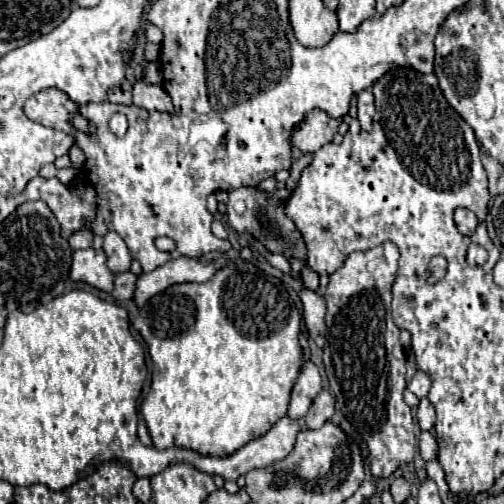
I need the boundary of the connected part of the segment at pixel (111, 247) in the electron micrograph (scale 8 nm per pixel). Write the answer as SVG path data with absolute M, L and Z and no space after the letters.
M108 233L104 237L104 253L108 257L108 267L112 273L124 273L130 267L130 251L124 243L124 239L118 233Z

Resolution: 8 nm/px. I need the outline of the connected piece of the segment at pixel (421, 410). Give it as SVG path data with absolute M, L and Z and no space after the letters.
M424 397L418 405L418 425L422 431L430 431L434 427L434 419L436 419L436 413L434 413L434 405Z

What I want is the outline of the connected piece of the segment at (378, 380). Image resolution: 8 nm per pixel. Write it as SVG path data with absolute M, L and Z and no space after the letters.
M392 243L370 251L356 251L330 275L324 295L328 303L324 367L330 391L346 421L364 439L370 473L376 479L388 479L396 469L410 463L416 451L412 411L402 397L406 389L406 355L398 341L400 329L394 325L390 313L390 289L396 267L398 249Z

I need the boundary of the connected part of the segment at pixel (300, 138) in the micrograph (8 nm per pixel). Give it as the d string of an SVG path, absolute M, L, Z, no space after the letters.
M316 109L310 111L308 117L298 125L296 133L292 135L292 145L296 145L304 153L316 153L326 143L332 141L336 131L338 131L338 121L328 117L324 111Z

